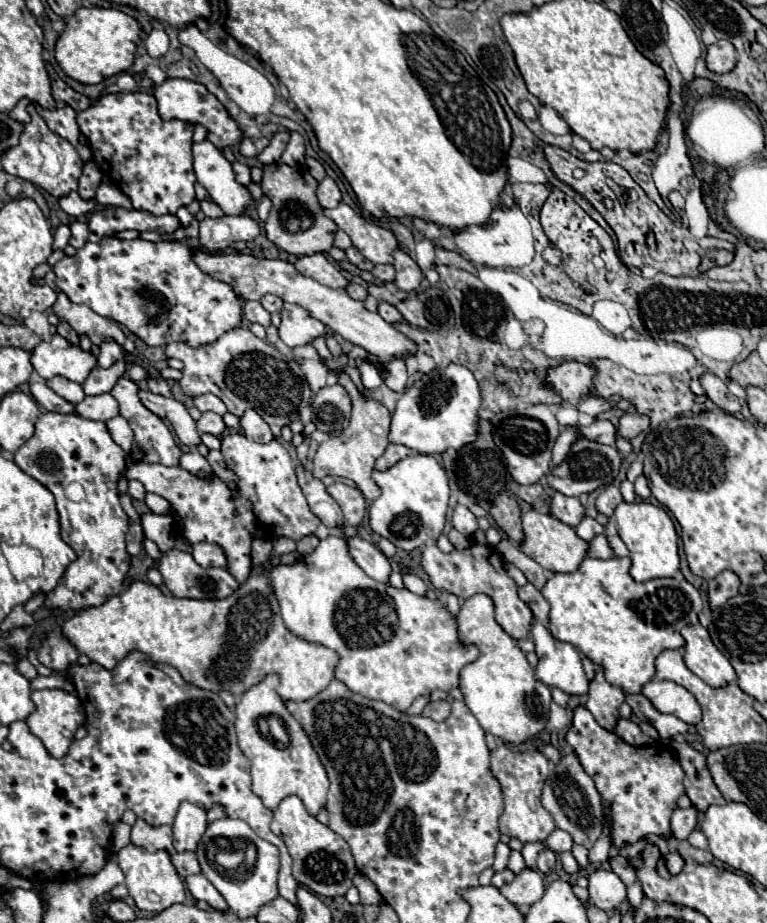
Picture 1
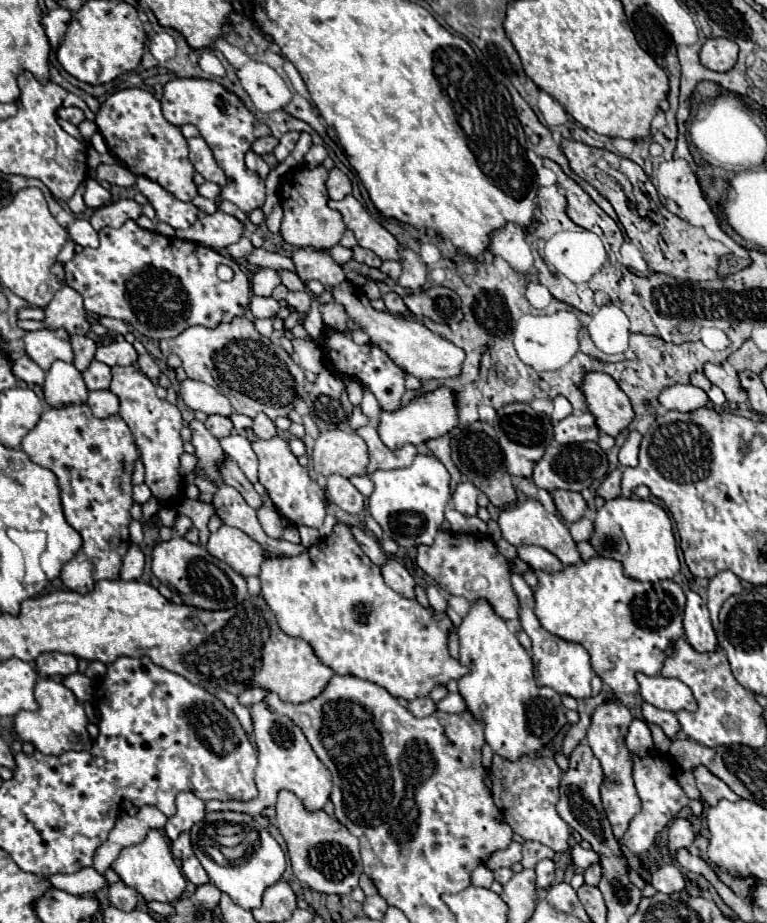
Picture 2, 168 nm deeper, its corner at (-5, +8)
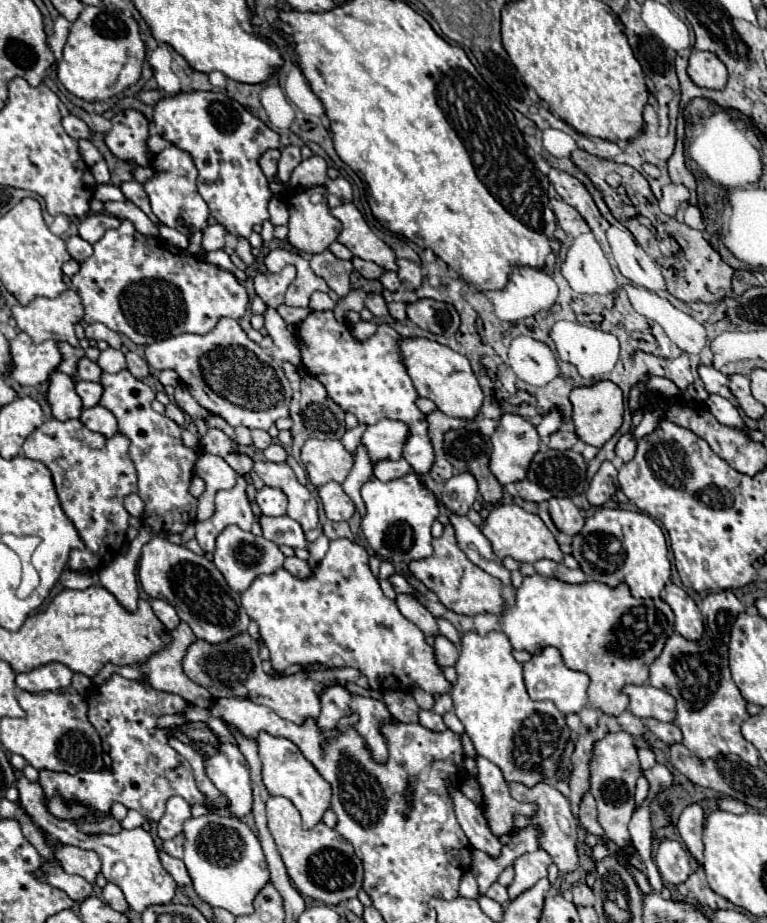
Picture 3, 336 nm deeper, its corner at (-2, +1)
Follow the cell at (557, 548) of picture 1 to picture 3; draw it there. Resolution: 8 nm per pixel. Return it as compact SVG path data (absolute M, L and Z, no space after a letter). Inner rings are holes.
M500 504L494 506L488 514L486 524L482 526L484 536L490 540L492 550L498 558L512 556L516 562L536 562L540 558L548 558L554 562L562 562L564 554L552 536L552 532L546 528L546 524L532 512L526 512L518 504Z

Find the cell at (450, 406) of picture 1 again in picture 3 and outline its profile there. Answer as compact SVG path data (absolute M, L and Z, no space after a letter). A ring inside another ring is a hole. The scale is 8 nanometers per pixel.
M382 418L380 422L366 428L362 444L366 444L370 460L398 460L402 458L402 446L410 436L410 428L404 422Z

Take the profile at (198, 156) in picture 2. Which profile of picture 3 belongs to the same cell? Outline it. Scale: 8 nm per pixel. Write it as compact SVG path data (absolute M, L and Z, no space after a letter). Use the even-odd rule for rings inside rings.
M168 146L156 156L154 168L156 174L144 184L144 188L150 196L152 212L158 216L158 220L170 228L184 232L186 236L190 234L190 230L204 230L208 226L207 219L210 212L206 202L198 193L198 170L194 170L194 160L190 158L190 154L186 154L186 150L178 150L176 146ZM184 226L190 226L190 230Z

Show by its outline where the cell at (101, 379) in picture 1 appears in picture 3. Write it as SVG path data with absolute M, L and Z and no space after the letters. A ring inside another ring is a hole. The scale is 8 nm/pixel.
M78 380L76 382L76 392L82 398L82 406L84 408L92 408L102 398L102 384L100 382L84 382L84 380Z

